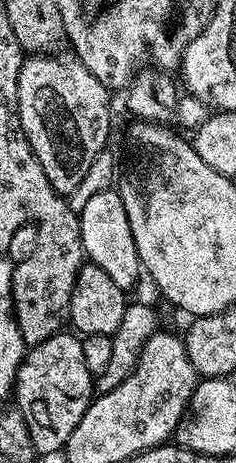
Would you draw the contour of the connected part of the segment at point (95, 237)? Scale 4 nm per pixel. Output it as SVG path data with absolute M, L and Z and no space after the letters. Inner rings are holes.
M112 188L90 196L81 203L79 222L85 257L106 271L112 277L112 281L122 290L131 291L131 287L137 282L139 276L142 276L142 269L131 225L128 224L123 198Z

